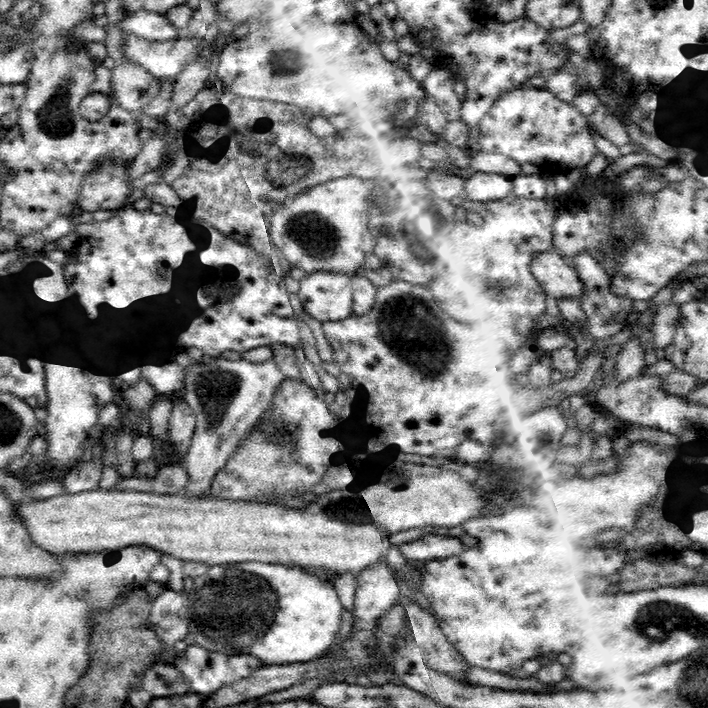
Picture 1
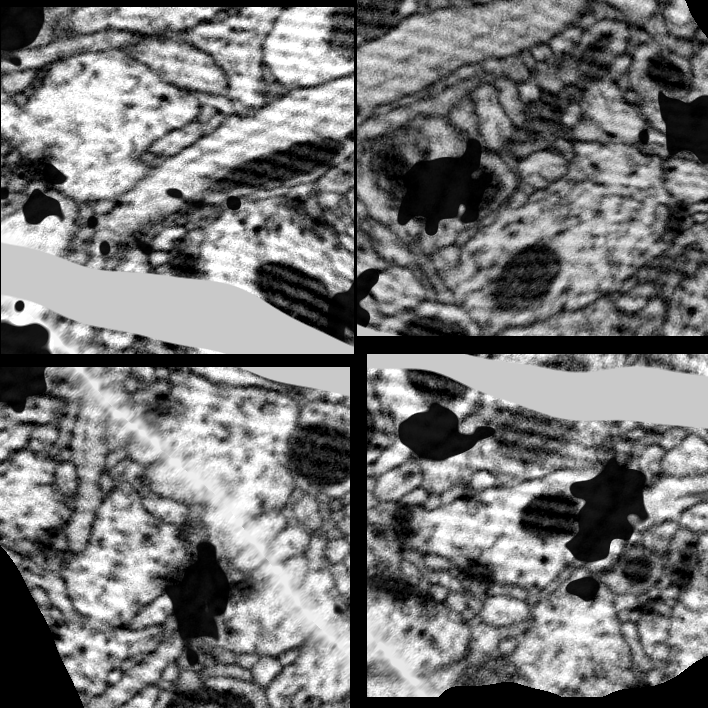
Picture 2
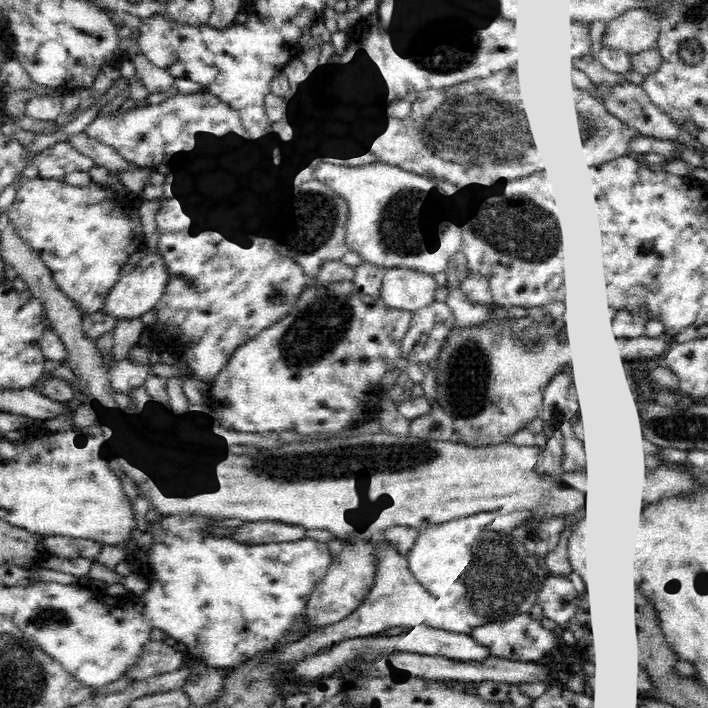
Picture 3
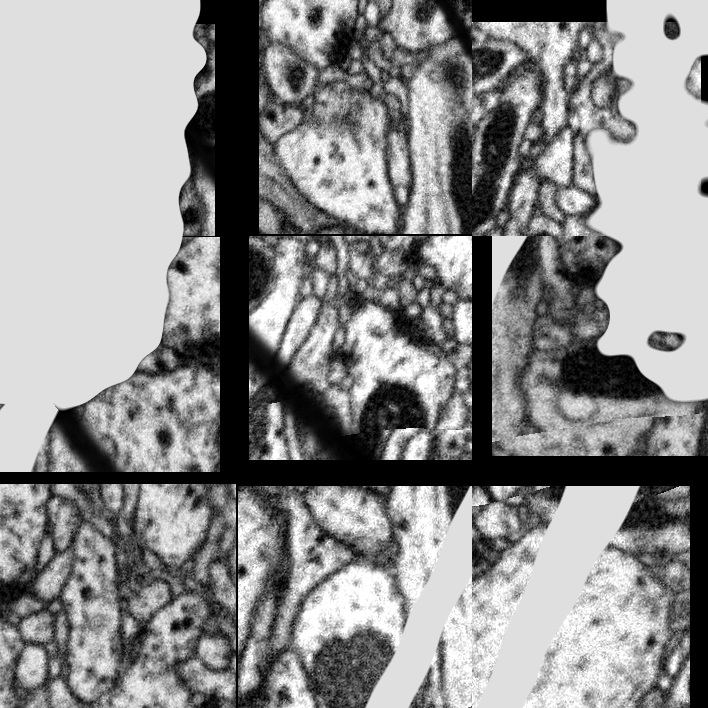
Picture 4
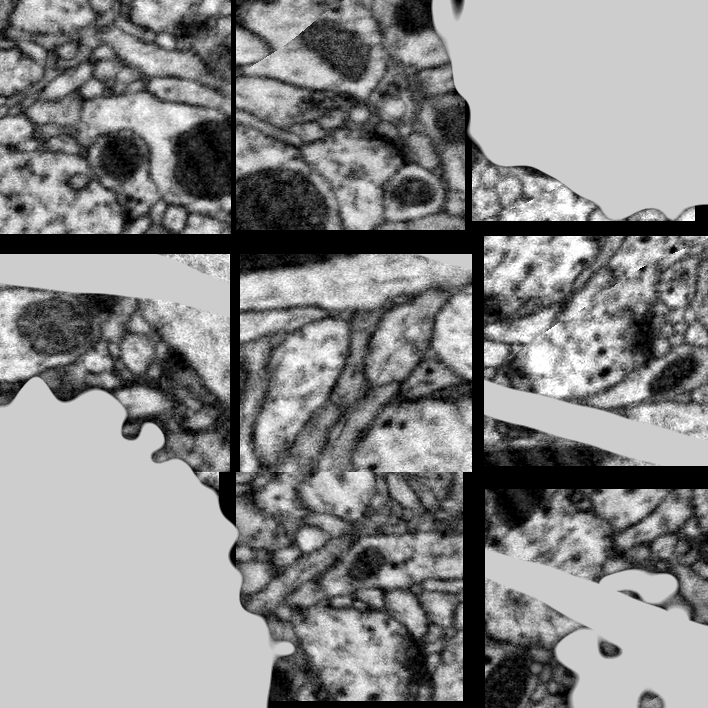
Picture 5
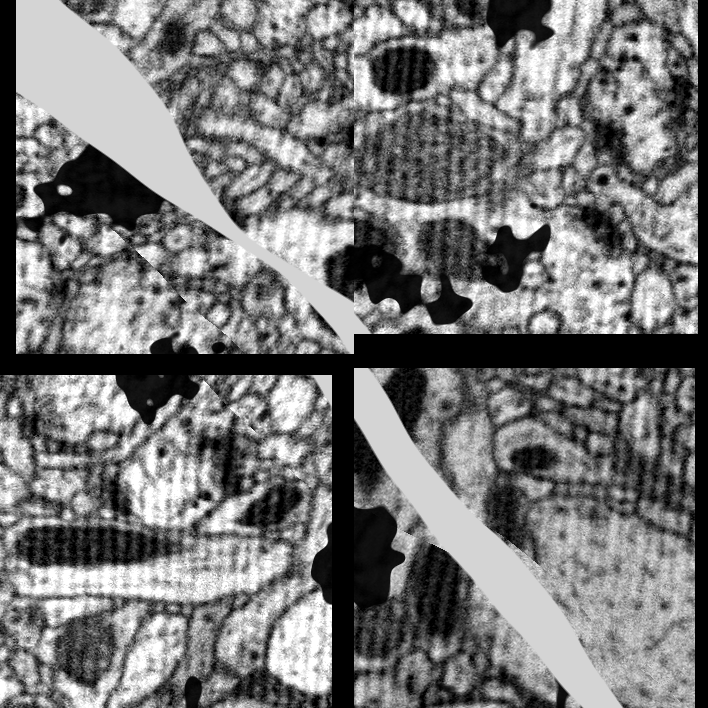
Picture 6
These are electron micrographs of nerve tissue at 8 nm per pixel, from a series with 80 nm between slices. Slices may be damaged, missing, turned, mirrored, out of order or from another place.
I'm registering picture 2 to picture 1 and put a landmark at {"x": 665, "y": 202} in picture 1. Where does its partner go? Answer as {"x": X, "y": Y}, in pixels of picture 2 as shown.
{"x": 126, "y": 597}

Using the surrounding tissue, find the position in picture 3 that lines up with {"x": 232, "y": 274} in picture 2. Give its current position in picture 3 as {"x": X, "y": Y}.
{"x": 257, "y": 372}

